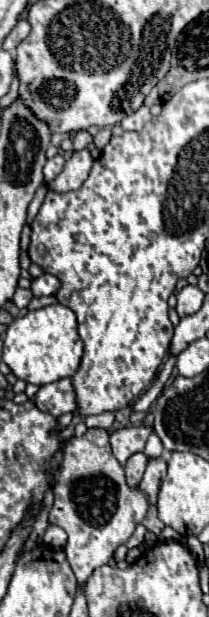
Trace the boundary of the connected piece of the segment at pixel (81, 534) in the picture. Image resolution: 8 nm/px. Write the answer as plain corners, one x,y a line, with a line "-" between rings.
89,428
81,438
71,438
67,442
65,458
53,490
55,502
49,512
49,524
57,524
67,532
67,560
77,576
77,582
85,584
89,574
95,568
105,566
117,546
125,544
135,526
147,516
147,496
139,490
139,486
127,486
123,466
109,450
109,432
103,428

